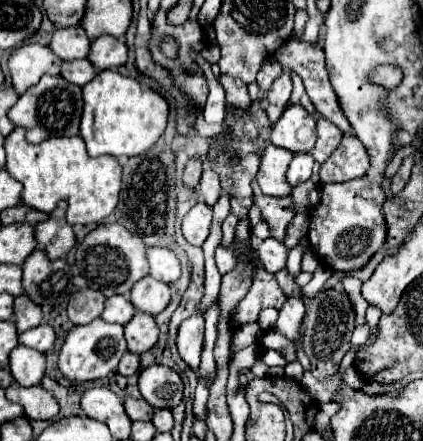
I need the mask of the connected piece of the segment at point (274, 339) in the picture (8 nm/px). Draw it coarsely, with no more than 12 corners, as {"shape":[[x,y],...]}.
{"shape":[[276,328],[264,332],[260,344],[280,350],[286,362],[296,358],[294,344]]}

